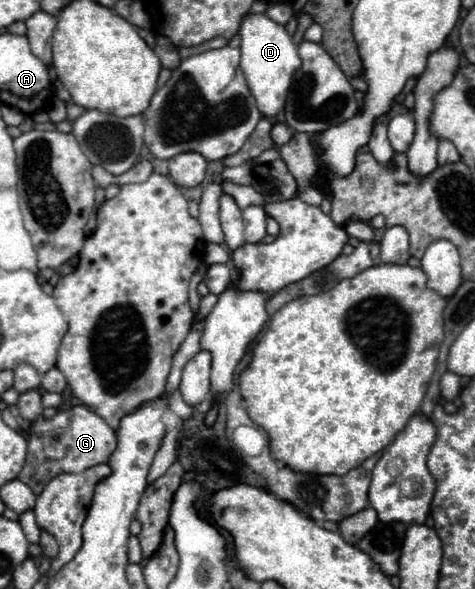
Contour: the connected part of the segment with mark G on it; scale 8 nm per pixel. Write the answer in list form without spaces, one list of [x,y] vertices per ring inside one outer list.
[[[83,404],[69,410],[59,410],[51,420],[39,416],[39,420],[31,424],[27,462],[23,466],[23,472],[19,474],[19,480],[25,482],[35,494],[39,494],[55,476],[63,472],[83,472],[91,466],[103,464],[105,460],[109,460],[115,444],[117,438],[113,428]]]

